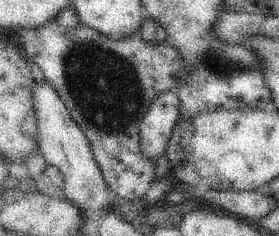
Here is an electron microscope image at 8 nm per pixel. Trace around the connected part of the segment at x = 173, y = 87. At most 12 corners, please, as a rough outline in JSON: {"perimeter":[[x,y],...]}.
{"perimeter":[[18,35],[110,188],[146,197],[146,113],[192,75],[174,39]]}

